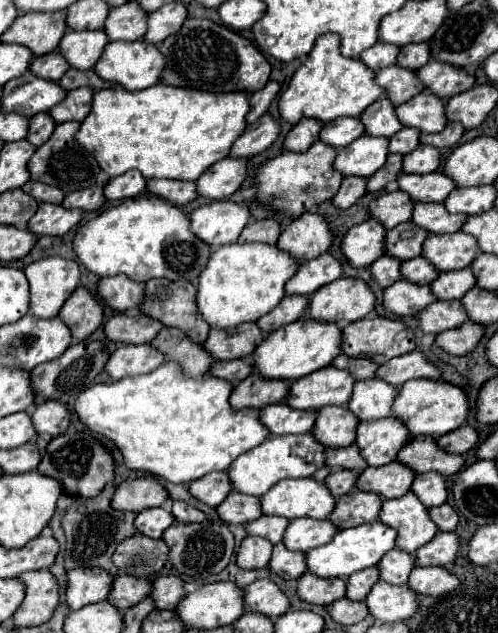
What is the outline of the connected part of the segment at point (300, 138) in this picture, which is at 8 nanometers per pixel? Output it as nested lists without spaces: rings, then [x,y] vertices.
[[[301,119],[285,137],[283,149],[285,151],[307,151],[313,141],[319,139],[321,123],[315,123],[315,119]]]

